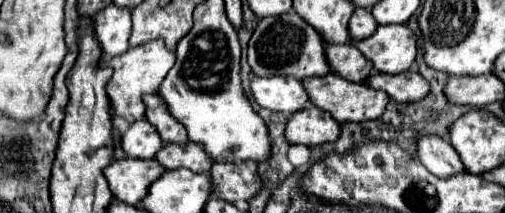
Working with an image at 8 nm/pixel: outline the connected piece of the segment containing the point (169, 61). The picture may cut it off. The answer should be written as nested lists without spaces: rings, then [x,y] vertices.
[[[162,39],[156,41],[148,41],[140,47],[132,47],[126,53],[112,57],[112,59],[102,59],[98,63],[98,67],[110,67],[114,73],[106,85],[108,91],[108,99],[110,99],[110,107],[116,115],[124,117],[126,121],[138,121],[144,117],[144,103],[142,103],[142,95],[144,93],[156,93],[160,83],[164,81],[164,77],[168,75],[168,71],[174,65],[174,53],[166,49]]]

